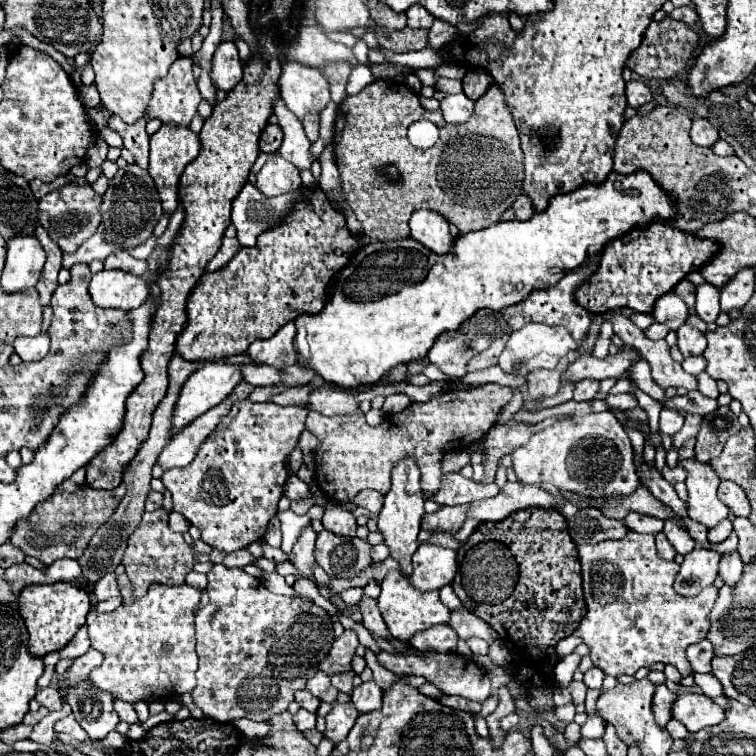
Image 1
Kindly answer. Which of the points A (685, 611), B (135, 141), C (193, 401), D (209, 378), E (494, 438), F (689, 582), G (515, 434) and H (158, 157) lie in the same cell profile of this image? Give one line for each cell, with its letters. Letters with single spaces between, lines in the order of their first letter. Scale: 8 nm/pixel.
A
B
C D
E G
F
H

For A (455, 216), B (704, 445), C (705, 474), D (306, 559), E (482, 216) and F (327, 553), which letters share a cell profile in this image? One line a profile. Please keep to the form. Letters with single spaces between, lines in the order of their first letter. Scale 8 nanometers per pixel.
A E
B
C
D
F

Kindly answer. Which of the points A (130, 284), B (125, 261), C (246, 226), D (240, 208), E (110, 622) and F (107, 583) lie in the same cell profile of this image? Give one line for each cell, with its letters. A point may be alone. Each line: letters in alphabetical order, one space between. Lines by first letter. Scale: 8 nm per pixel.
A
B
C D
E
F

